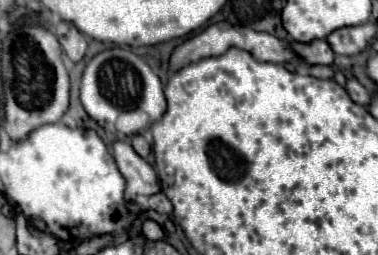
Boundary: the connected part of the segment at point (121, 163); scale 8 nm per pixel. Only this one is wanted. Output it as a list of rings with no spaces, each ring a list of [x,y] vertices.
[[[124,140],[114,142],[114,158],[116,158],[120,174],[126,178],[128,194],[152,196],[160,192],[160,184],[158,184],[158,176],[154,168],[144,158],[140,158],[128,142]]]

